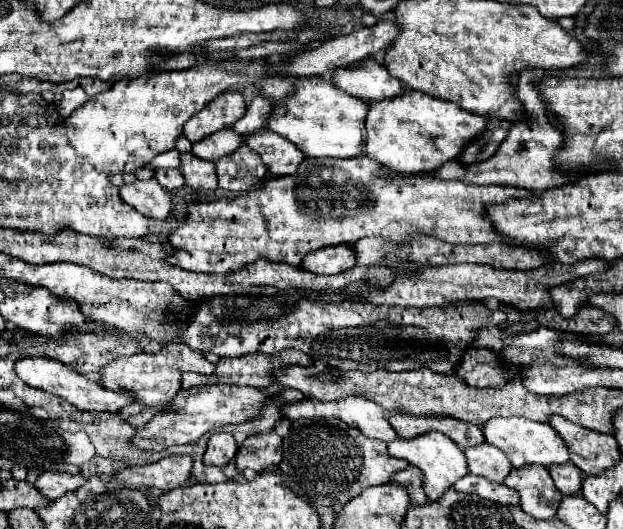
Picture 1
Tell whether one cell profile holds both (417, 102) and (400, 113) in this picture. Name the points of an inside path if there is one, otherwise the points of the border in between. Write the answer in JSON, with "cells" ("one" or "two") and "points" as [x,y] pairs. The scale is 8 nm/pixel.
{"cells":"one","points":[[418,112]]}

